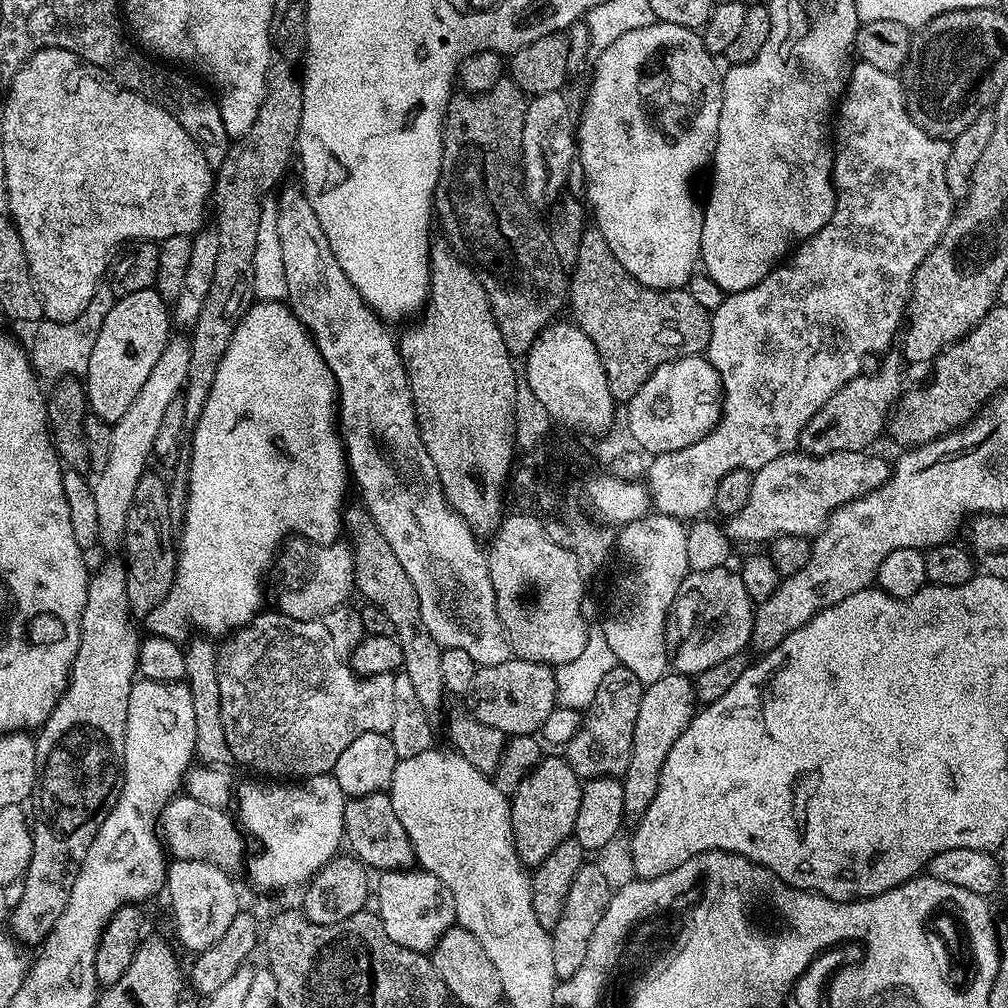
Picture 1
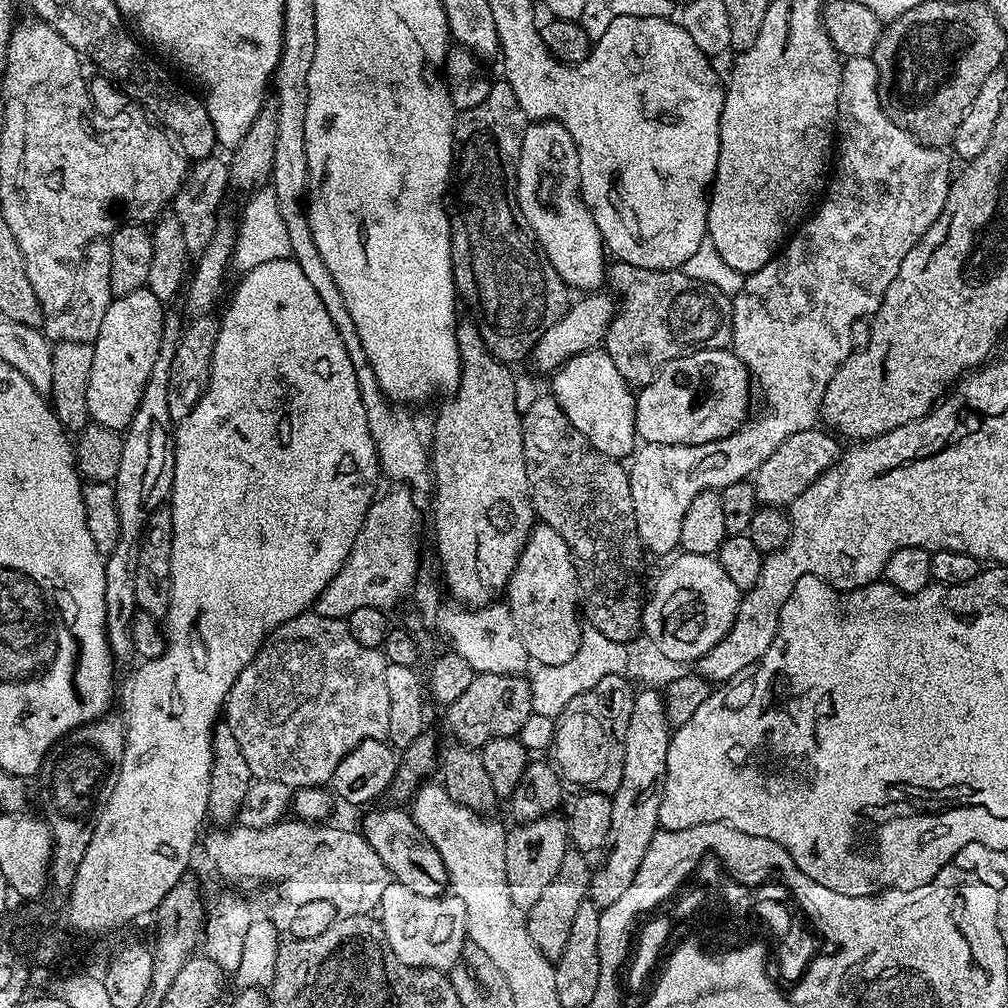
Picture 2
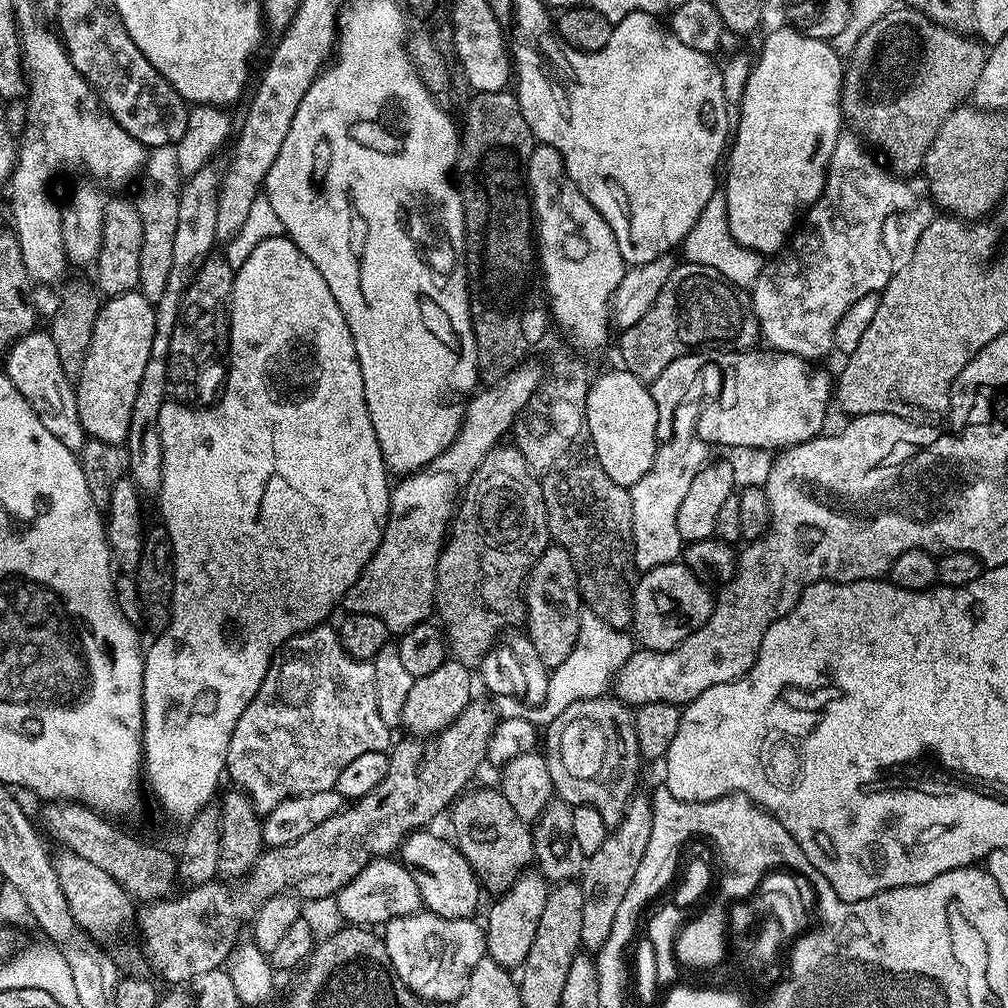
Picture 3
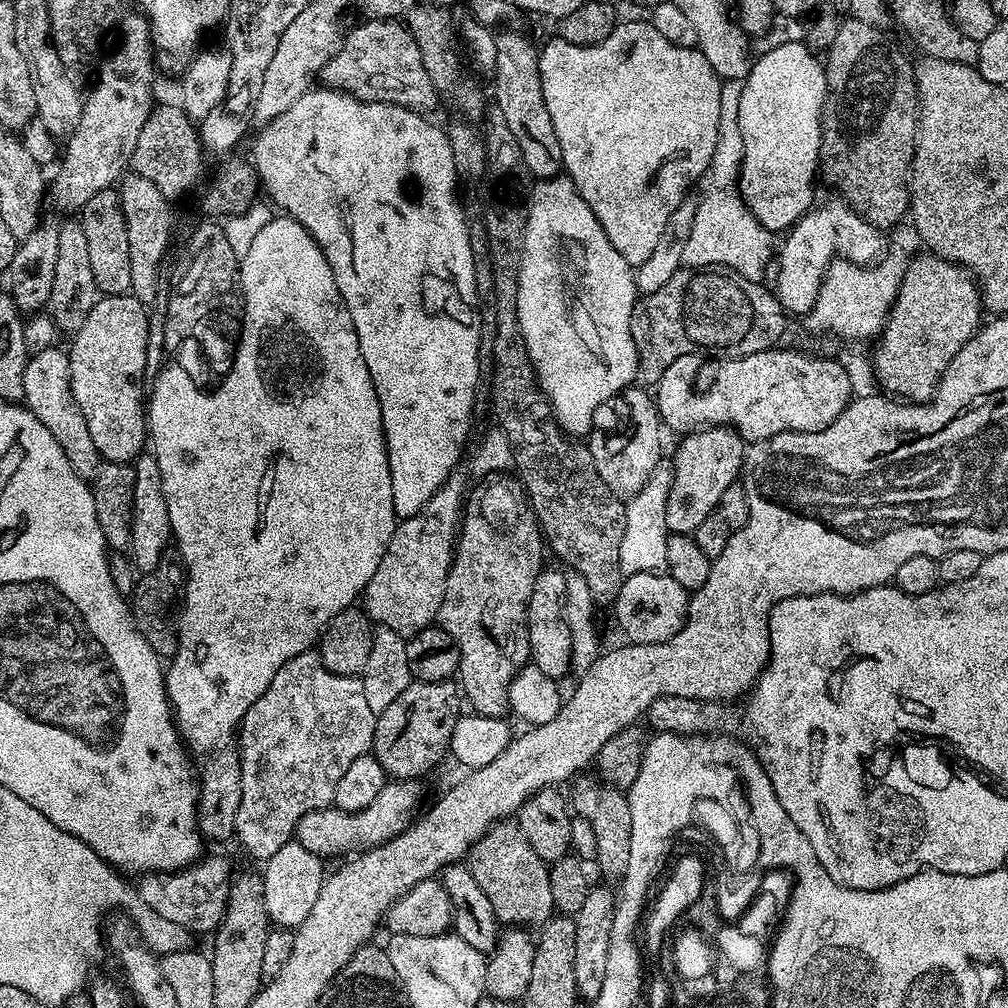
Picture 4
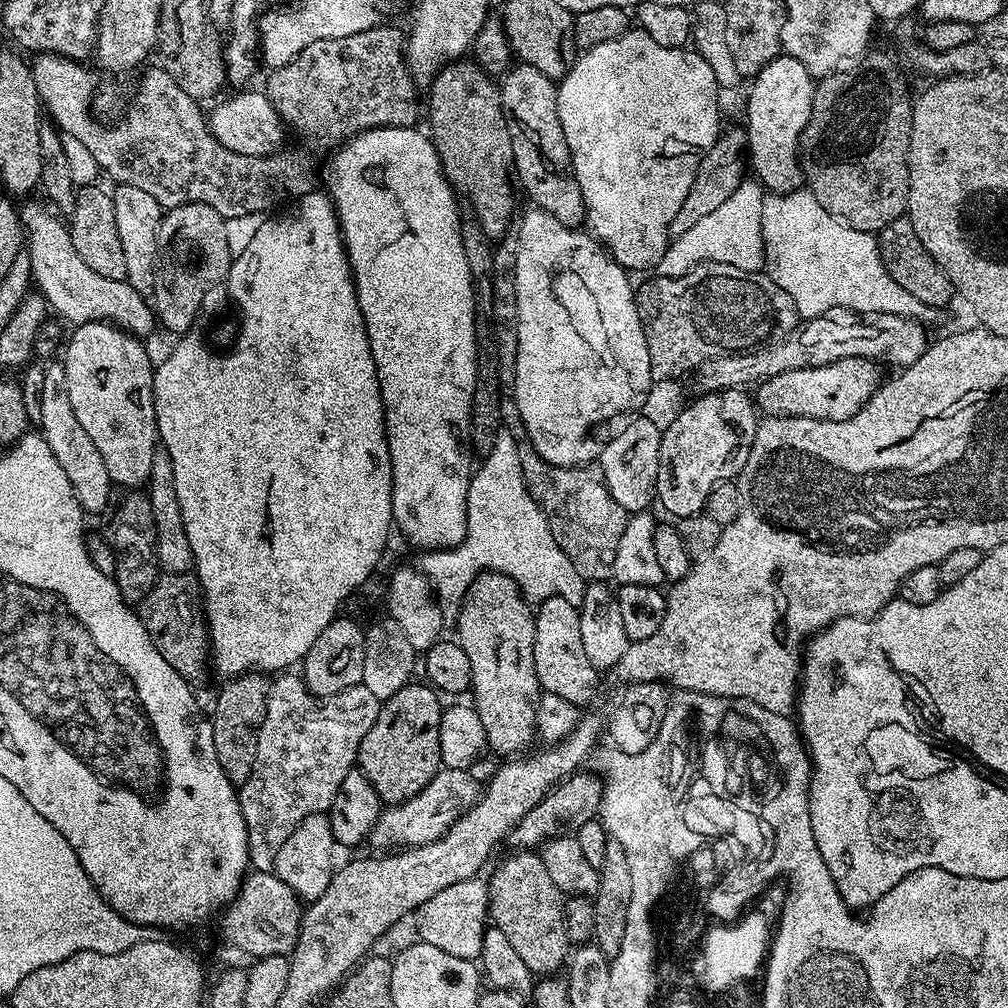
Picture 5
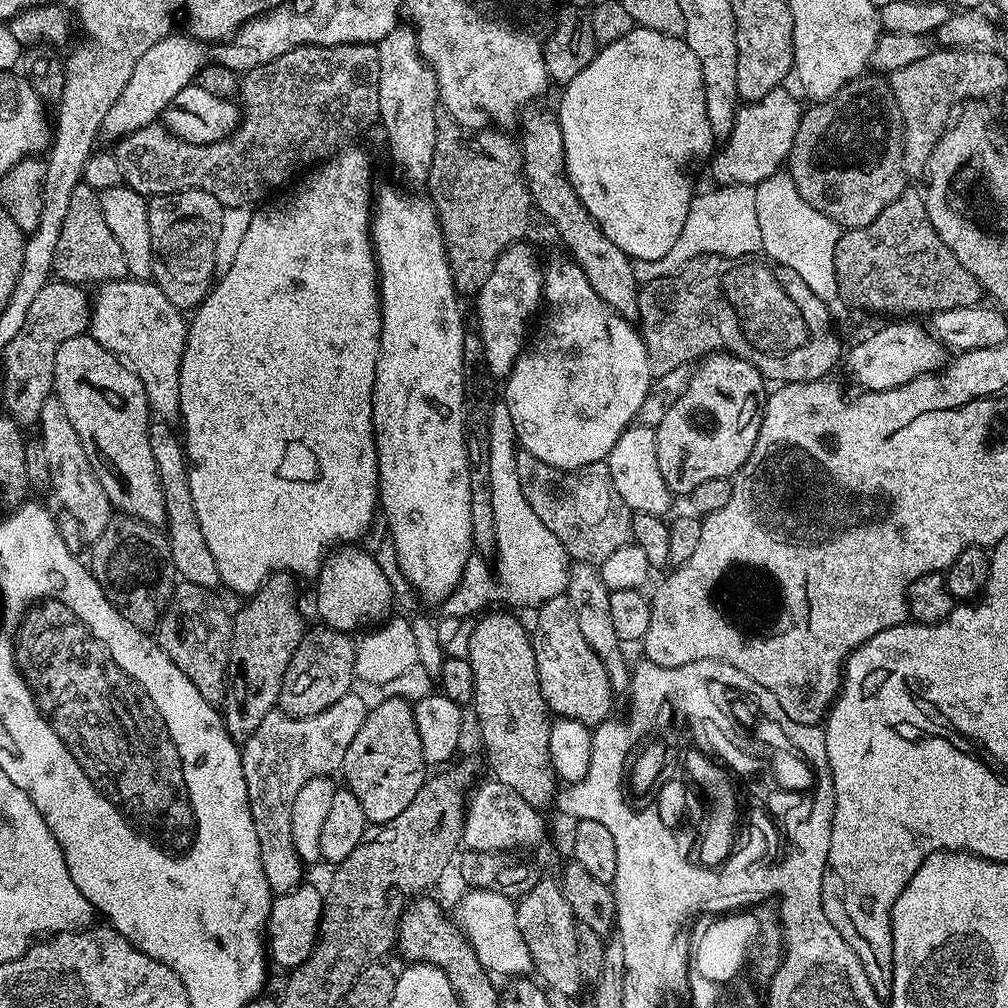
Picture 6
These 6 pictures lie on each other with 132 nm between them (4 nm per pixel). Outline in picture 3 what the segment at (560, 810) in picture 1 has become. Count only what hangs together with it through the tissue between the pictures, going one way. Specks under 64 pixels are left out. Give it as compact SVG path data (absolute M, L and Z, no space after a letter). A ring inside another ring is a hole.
M532 870L520 877L512 887L497 895L488 912L486 923L486 952L494 961L509 970L519 969L526 961L534 946L534 934L538 934L538 918L542 918L542 910L546 907L550 884Z

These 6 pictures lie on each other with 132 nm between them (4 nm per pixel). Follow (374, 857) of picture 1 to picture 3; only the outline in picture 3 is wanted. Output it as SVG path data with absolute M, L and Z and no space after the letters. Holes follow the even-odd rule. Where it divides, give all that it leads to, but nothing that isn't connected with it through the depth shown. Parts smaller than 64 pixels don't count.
M432 830L411 832L398 849L398 859L408 867L414 882L418 882L420 903L427 911L442 918L471 920L480 908L482 886L475 869L460 853L451 839L443 840Z

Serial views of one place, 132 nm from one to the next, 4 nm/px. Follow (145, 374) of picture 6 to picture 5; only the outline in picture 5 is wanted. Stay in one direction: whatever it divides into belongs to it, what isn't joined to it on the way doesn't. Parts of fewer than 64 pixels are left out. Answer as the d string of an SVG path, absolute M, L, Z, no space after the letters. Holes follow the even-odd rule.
M36 198L25 199L18 211L26 233L26 255L30 258L32 278L40 295L48 301L49 309L69 320L72 326L102 320L137 338L148 338L158 321L153 305L144 301L147 300L145 293L134 290L127 280L102 278L102 274L90 270L90 266L82 262L78 250L74 250L69 225L65 221L63 224L59 220L61 217L47 203L39 204L32 199Z

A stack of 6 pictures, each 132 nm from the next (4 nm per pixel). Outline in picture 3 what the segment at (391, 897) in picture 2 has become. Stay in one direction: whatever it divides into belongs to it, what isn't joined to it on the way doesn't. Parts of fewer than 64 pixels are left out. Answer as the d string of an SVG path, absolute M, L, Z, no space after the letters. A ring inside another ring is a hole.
M427 910L415 912L413 916L403 916L402 918L394 918L393 920L388 921L387 924L383 925L382 939L386 946L386 954L390 954L390 962L392 963L393 972L395 972L398 978L402 978L402 982L415 996L420 996L423 1000L432 1000L438 1006L444 1006L444 1004L448 1003L448 1005L451 1005L453 1002L459 1000L460 995L466 990L468 979L472 973L472 968L478 966L478 962L485 959L486 956L486 932L481 925L479 928L476 923L477 921L475 919L459 920L458 918L442 918L441 916L435 916L434 913Z

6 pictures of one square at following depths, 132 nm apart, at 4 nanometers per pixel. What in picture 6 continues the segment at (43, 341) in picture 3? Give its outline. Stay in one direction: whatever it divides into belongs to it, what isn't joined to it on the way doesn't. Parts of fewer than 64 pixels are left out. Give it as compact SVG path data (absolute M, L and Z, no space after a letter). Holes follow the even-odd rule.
M54 394L48 396L42 406L38 431L44 456L48 459L48 476L52 479L59 507L74 514L74 519L80 524L80 535L85 541L96 540L112 521L114 509L110 498L106 498L106 492L102 490L102 484L98 482L98 476L94 474L94 468L90 466L90 458L86 458L86 450L82 450L82 438L78 438L78 430L74 430L65 407Z

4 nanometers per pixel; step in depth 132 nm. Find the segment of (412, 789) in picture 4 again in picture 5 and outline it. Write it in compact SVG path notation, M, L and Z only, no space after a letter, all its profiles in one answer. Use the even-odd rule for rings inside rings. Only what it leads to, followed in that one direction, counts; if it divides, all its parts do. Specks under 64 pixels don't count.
M441 767L432 781L418 794L414 794L414 798L385 807L381 811L378 822L368 835L367 843L373 844L376 850L396 850L401 846L420 848L423 844L442 838L448 827L480 799L482 784L473 774L467 768Z

